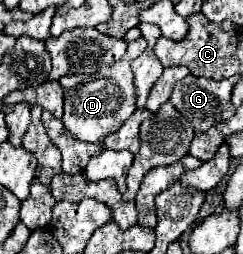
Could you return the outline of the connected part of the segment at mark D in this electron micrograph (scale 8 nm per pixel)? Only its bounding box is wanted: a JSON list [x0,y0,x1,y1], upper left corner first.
[59,36,147,144]

